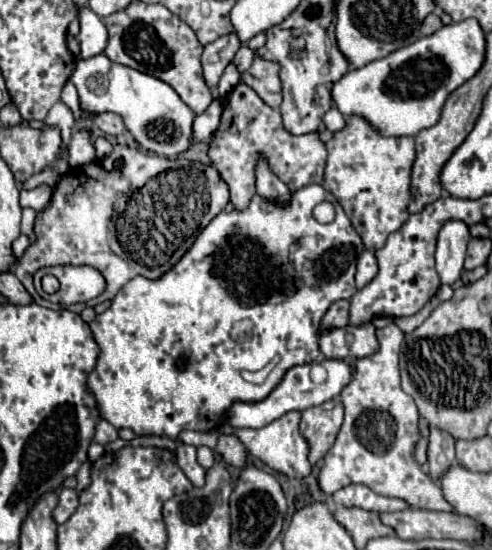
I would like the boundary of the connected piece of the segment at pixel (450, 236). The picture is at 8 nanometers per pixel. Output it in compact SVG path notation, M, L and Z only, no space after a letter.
M447 220L437 238L437 272L443 284L453 284L463 272L465 248L469 242L469 228L461 220Z

